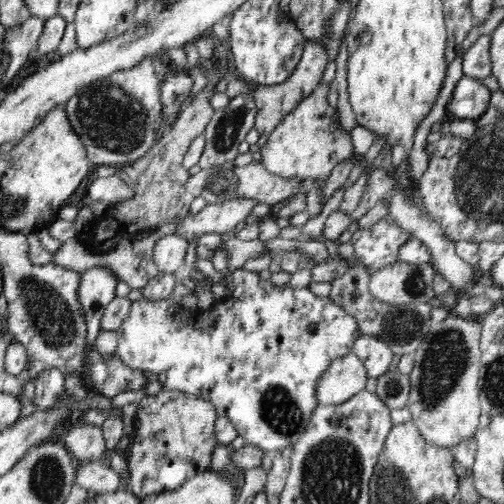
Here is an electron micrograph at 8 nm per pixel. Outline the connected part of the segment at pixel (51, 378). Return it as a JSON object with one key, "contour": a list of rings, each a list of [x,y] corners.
{"contour":[[[56,367],[44,369],[35,382],[35,394],[33,403],[38,409],[53,407],[59,396],[64,392],[64,373]]]}

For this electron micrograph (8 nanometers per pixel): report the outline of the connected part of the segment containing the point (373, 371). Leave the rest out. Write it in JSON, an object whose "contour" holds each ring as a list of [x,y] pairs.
{"contour":[[[362,335],[356,340],[352,353],[364,363],[368,378],[378,378],[388,371],[395,355],[386,342],[369,335]]]}

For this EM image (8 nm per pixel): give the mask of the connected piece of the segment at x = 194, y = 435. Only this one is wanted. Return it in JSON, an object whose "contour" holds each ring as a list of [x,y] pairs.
{"contour":[[[162,388],[157,394],[146,395],[140,400],[135,416],[135,435],[128,457],[130,488],[140,500],[152,493],[165,493],[182,486],[184,482],[204,472],[210,472],[212,451],[217,442],[214,425],[217,419],[216,407],[204,397],[194,397],[180,392]]]}

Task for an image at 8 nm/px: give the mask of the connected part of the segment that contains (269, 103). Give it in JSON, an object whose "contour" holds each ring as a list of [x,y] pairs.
{"contour":[[[308,41],[304,45],[296,70],[288,77],[286,82],[274,86],[259,85],[254,88],[253,97],[257,106],[255,127],[260,135],[270,136],[280,124],[282,118],[285,118],[286,114],[295,110],[300,102],[312,94],[312,91],[320,85],[320,80],[322,80],[328,63],[326,47],[322,43],[318,43],[318,41]]]}

